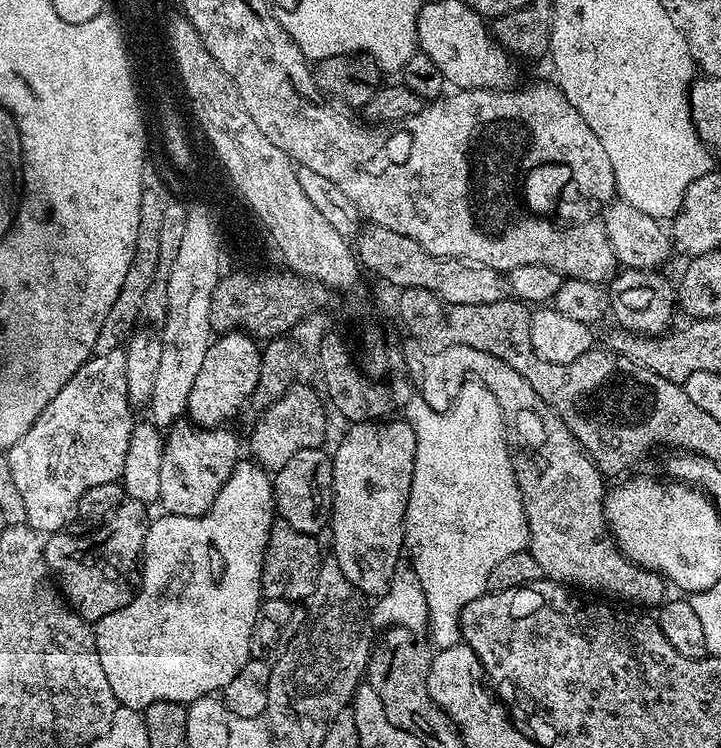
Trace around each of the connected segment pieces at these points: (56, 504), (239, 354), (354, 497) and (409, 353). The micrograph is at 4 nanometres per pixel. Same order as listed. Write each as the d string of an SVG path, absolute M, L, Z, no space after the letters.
M124 348L110 350L110 354L92 355L78 370L78 374L54 398L40 421L6 453L8 469L22 490L26 501L29 528L41 534L56 534L68 524L71 516L77 515L76 504L94 486L115 484L124 475L126 450L130 450L130 438L134 427L134 408L126 390L126 354Z
M242 331L225 332L212 341L206 350L206 359L188 399L187 419L199 428L218 428L227 425L251 401L258 386L260 373L261 345L249 333Z
M385 418L381 421L367 420L352 424L349 432L340 440L336 452L331 453L332 473L334 474L334 494L332 495L331 555L336 557L342 574L365 597L379 598L390 586L396 565L401 563L404 547L404 519L410 498L410 482L414 474L416 439L412 425L403 418Z
M405 339L404 364L408 367L407 375L418 387L418 394L436 412L445 412L456 399L461 386L471 378L487 386L490 394L498 398L500 413L504 415L511 435L520 439L525 452L512 452L512 469L516 472L516 485L524 499L524 509L528 519L528 547L527 551L537 560L538 566L544 568L545 577L556 581L557 584L575 586L577 589L589 588L592 592L609 592L612 596L621 596L624 600L633 600L636 604L653 604L659 606L666 599L666 581L657 572L651 572L625 558L623 552L616 547L604 518L604 501L606 499L605 477L596 463L588 457L587 452L580 446L577 433L564 423L564 419L552 409L547 399L540 397L540 388L531 384L521 374L515 363L495 356L495 351L474 344L449 344L426 350L420 341Z

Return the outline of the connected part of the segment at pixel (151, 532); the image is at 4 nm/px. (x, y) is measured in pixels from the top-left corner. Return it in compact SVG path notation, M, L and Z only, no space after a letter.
M241 462L236 465L226 486L218 494L214 506L204 516L174 516L163 514L151 521L148 525L144 554L142 557L142 587L137 591L136 597L122 610L114 610L114 614L106 614L106 618L95 621L96 649L98 658L102 658L102 670L106 674L106 682L110 682L110 690L114 690L114 698L121 708L134 708L143 710L149 708L154 702L178 702L182 705L193 704L198 698L223 693L238 672L246 666L252 656L252 635L254 622L258 618L258 610L262 603L260 579L262 578L262 562L266 554L266 546L270 538L270 530L276 514L276 496L272 492L274 480L255 462Z

